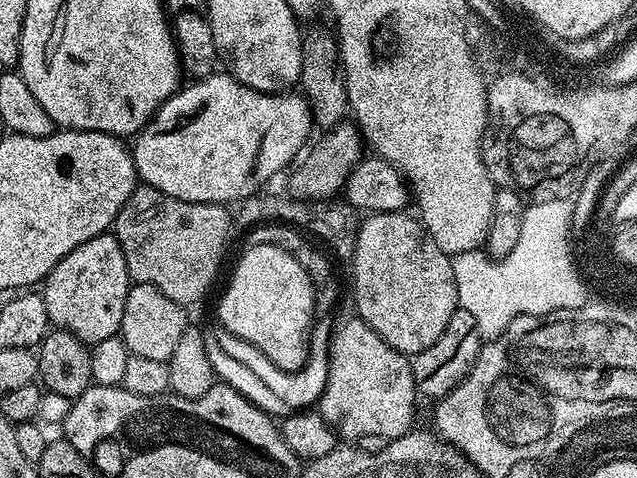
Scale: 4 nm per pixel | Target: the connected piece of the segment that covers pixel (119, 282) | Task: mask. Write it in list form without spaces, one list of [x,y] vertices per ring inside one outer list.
[[[112,232],[100,233],[95,235],[95,239],[87,239],[87,243],[75,247],[75,251],[71,251],[63,259],[59,259],[59,263],[55,263],[55,267],[45,278],[43,296],[47,315],[56,328],[65,329],[92,347],[103,339],[111,339],[120,334],[123,307],[127,303],[130,284],[127,259],[123,259],[123,247],[119,247],[116,236]]]

